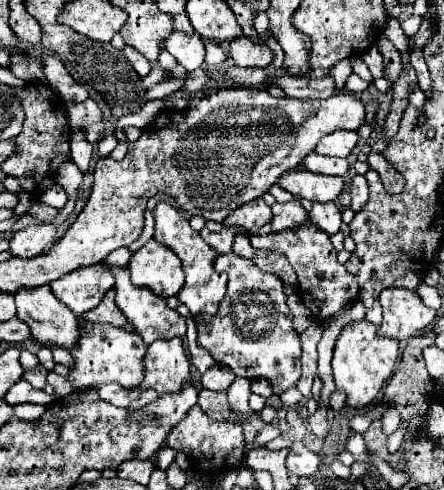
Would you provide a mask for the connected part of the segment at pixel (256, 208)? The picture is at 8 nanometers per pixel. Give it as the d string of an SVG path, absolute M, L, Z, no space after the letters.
M257 198L257 200L251 200L249 204L243 204L241 208L237 208L235 212L231 212L223 224L225 226L243 226L243 228L259 228L259 226L265 226L267 222L271 220L271 208L263 202L263 198Z

